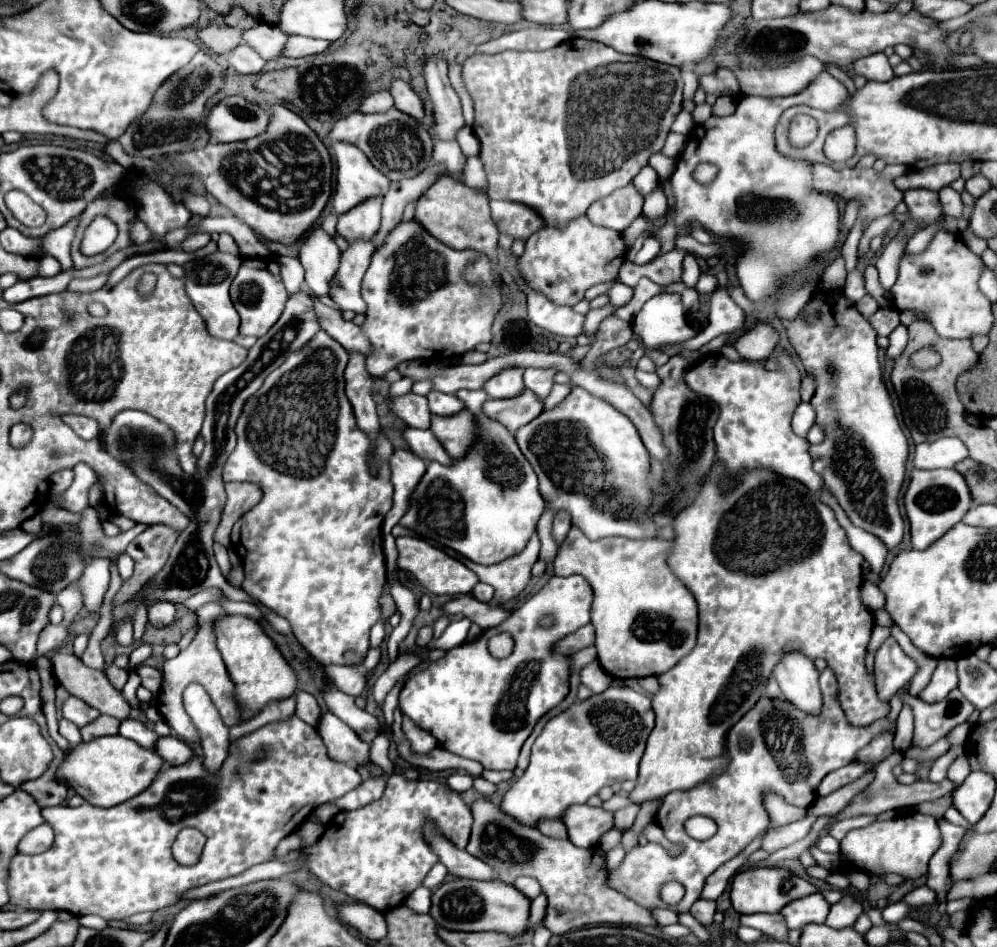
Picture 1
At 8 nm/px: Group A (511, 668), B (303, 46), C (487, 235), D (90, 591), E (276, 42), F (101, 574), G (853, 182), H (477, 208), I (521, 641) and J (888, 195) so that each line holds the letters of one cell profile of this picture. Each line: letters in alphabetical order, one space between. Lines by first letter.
A I
B
C H
D F
E
G J

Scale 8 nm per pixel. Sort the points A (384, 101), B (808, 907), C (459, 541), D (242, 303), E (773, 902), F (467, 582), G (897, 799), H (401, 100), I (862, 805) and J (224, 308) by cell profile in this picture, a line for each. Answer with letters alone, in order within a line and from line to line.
A
B
C
D
E
F
G I
H
J

